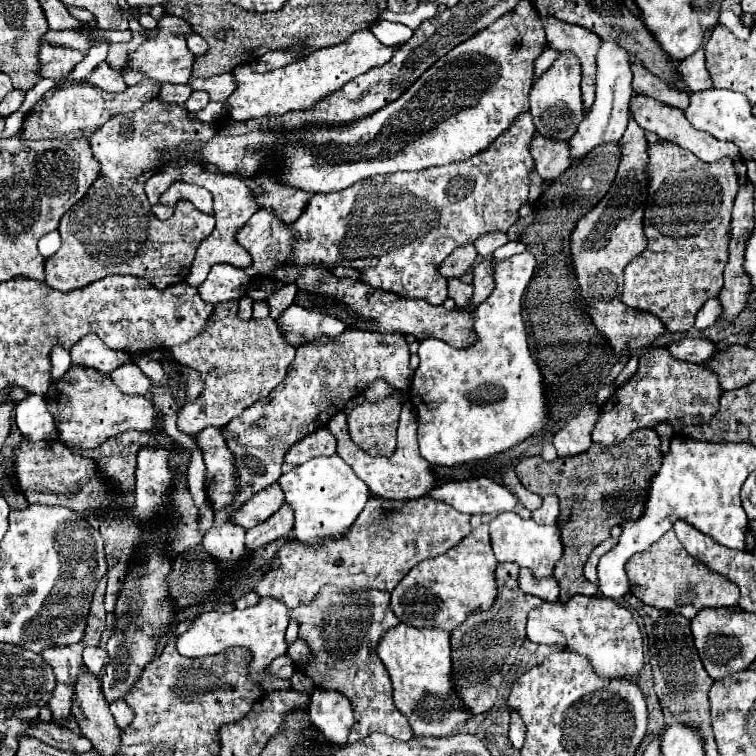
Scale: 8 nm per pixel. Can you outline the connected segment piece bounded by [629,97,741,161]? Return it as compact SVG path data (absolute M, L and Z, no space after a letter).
M641 97L641 99L631 99L629 105L631 105L631 107L629 107L629 109L631 109L631 115L633 115L633 119L637 121L639 127L643 127L645 131L657 133L661 139L665 139L665 141L669 141L669 143L675 143L675 145L679 145L679 147L695 153L695 155L697 155L699 159L703 159L703 161L717 161L717 159L723 159L723 157L741 159L741 157L737 155L737 147L735 147L733 143L729 143L729 141L719 141L719 139L715 139L713 135L709 135L707 131L695 129L695 127L687 121L685 113L683 113L681 109L677 109L677 107L669 107L669 105L663 105L663 103L657 103L657 101L653 101L653 99L645 99L645 97Z

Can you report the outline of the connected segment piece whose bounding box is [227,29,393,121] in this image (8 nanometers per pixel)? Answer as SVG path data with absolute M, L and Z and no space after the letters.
M365 29L365 31L357 31L345 43L317 49L309 53L307 59L291 63L289 67L281 67L277 71L269 71L265 75L253 73L249 65L239 65L233 73L239 85L233 91L233 95L227 99L227 111L235 121L249 121L249 119L259 119L269 115L279 117L289 111L305 111L313 107L317 99L323 99L331 91L341 89L345 81L355 79L377 65L383 65L385 61L391 59L391 55L393 49L379 43L375 35L369 29Z

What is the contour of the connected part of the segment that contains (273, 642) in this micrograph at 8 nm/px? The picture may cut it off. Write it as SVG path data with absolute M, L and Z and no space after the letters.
M261 597L261 601L255 607L247 607L243 611L233 609L229 613L219 613L219 611L209 611L203 607L195 609L199 617L193 621L191 629L177 639L177 651L185 657L203 657L203 655L213 655L219 651L225 651L227 647L241 645L251 649L253 653L253 679L261 679L261 671L277 657L287 653L287 643L285 643L285 629L289 625L289 607L275 599L275 597Z

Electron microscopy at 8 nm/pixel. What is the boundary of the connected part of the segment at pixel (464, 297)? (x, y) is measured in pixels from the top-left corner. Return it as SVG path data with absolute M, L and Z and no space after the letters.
M449 279L449 297L457 303L457 307L467 309L473 299L473 285L463 283L461 279Z

